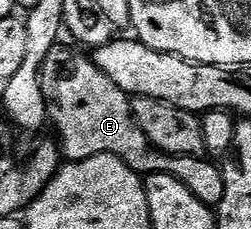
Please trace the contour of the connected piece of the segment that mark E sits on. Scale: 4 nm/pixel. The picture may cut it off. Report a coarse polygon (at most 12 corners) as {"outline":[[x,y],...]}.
{"outline":[[56,47],[42,69],[47,116],[68,162],[102,153],[173,175],[201,203],[223,169],[163,153],[132,98],[90,56]]}

